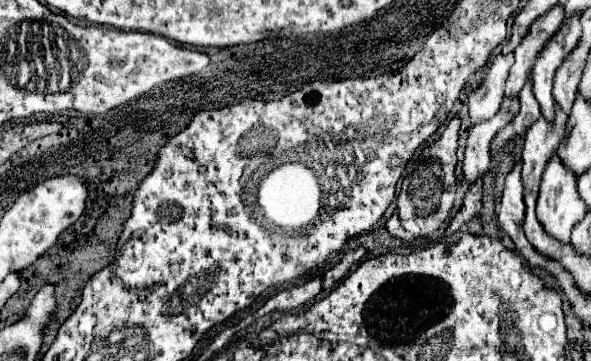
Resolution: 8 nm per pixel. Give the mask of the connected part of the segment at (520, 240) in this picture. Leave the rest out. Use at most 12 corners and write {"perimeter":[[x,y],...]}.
{"perimeter":[[520,163],[504,181],[500,225],[534,267],[538,253],[524,235]]}

